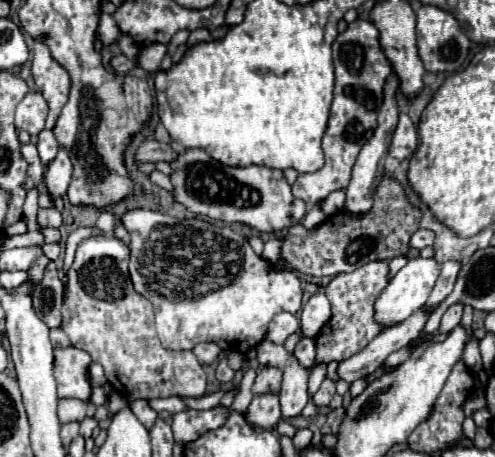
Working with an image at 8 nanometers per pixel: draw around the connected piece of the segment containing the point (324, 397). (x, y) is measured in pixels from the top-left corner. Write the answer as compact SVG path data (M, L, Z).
M326 378L326 380L320 384L318 392L312 396L312 402L314 402L316 406L328 406L334 394L336 394L336 388L334 388L334 380Z

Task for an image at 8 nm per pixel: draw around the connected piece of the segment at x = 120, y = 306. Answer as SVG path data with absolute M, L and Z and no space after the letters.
M92 236L78 246L74 264L68 272L68 294L62 304L62 330L70 338L72 346L86 350L94 362L102 364L112 388L130 402L140 398L150 400L168 396L204 396L206 374L192 350L168 350L160 344L154 328L152 304L132 288L128 276L128 256L128 246L114 236Z

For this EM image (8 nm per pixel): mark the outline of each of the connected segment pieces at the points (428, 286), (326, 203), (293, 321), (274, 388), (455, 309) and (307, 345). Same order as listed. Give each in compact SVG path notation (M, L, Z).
M412 258L412 260L408 260L408 264L388 282L388 286L376 298L374 320L382 328L390 328L390 326L400 324L406 318L410 318L416 310L420 310L424 306L424 300L428 300L428 292L432 292L438 274L440 274L440 264L434 258L428 258L428 260Z
M336 190L336 192L330 192L322 202L320 202L320 208L326 216L332 216L336 212L340 212L344 208L344 190Z
M280 312L272 318L272 322L268 326L268 332L266 332L266 338L274 344L284 344L290 334L298 332L298 328L300 328L300 322L294 314Z
M260 368L252 386L252 394L278 394L280 392L280 370L278 368Z
M452 304L442 316L440 332L450 332L454 326L458 326L462 320L462 310L464 310L464 304Z
M306 336L300 338L300 342L294 348L294 356L300 360L300 364L310 368L316 360L316 342L314 342L314 338L306 338Z

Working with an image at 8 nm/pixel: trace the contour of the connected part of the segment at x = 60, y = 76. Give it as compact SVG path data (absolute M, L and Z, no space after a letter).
M36 42L34 44L34 58L32 58L32 76L36 86L42 90L50 112L46 118L46 128L52 130L60 110L64 108L64 104L68 102L68 94L70 94L70 74L64 66L60 66L52 56L48 46Z

